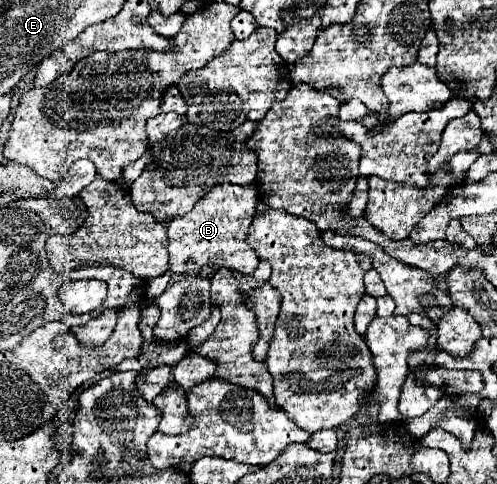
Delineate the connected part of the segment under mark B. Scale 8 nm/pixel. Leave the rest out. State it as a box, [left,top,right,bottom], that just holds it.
[168,183,258,275]

